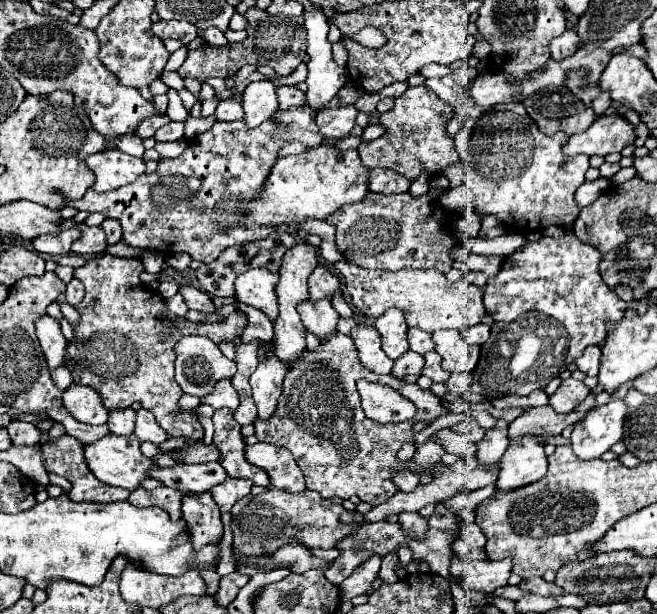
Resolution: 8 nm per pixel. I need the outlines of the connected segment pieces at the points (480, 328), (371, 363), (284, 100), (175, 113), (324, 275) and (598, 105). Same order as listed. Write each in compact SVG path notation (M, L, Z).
M477 324L477 326L469 326L465 330L461 330L461 336L465 338L467 344L485 344L489 340L489 326L487 324Z
M355 326L349 334L357 348L357 356L365 368L377 374L389 374L393 360L381 350L381 336L375 326Z
M279 86L277 88L277 100L279 100L279 110L289 110L293 106L301 106L305 102L305 92L293 86Z
M169 89L167 97L169 101L166 113L167 116L172 121L185 122L190 114L188 114L188 111L182 105L178 92L176 90Z
M317 266L309 276L309 298L315 302L323 296L333 296L339 290L339 280L325 266Z
M602 91L601 94L593 101L592 108L596 114L596 117L600 117L604 114L605 110L611 105L612 100L608 92Z

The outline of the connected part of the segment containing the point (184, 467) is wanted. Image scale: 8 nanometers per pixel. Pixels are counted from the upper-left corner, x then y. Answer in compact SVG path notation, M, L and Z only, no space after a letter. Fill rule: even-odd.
M219 462L175 464L171 468L151 468L149 478L181 492L205 492L225 480L225 470Z

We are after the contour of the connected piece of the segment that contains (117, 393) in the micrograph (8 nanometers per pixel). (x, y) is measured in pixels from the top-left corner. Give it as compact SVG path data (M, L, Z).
M111 254L91 258L85 266L75 270L75 276L85 284L87 294L83 302L75 306L81 320L73 326L73 340L67 344L63 366L69 368L73 382L95 388L107 410L141 402L143 408L155 414L169 438L185 438L187 446L193 444L193 440L203 442L203 426L197 414L194 412L193 416L193 410L179 406L183 392L173 378L173 346L181 336L189 334L207 336L217 344L235 340L247 326L247 316L235 312L221 324L201 324L179 318L167 310L165 300L159 298L159 294L153 294L143 286L139 280L143 270L141 260L117 258Z

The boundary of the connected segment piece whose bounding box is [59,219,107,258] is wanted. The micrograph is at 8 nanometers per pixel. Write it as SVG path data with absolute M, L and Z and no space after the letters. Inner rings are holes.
M63 219L59 226L63 228L75 226L75 228L81 230L81 238L73 242L73 248L71 248L73 254L83 256L83 258L91 258L91 256L99 256L99 254L103 254L107 250L103 228L89 228L87 224L77 224L77 222L71 224L71 222L73 220Z

